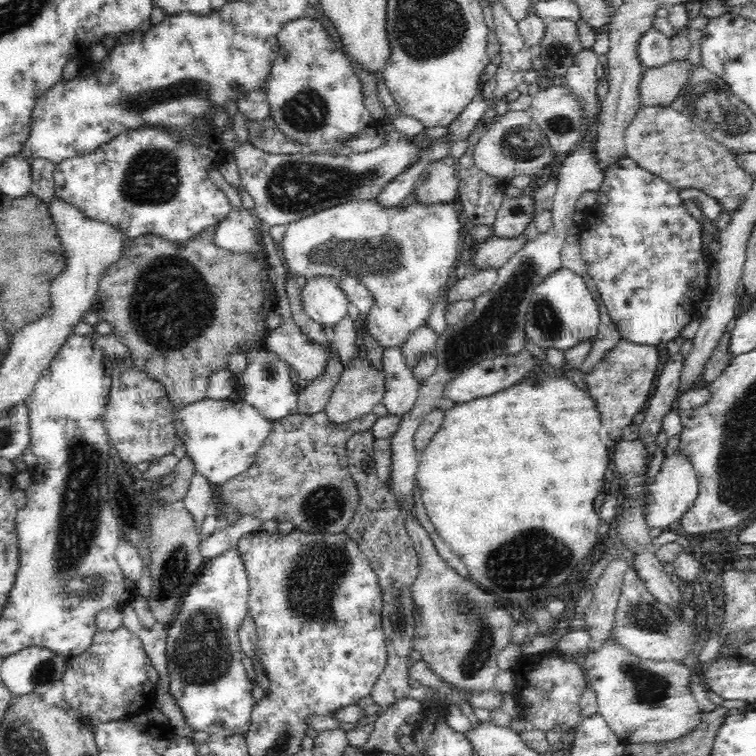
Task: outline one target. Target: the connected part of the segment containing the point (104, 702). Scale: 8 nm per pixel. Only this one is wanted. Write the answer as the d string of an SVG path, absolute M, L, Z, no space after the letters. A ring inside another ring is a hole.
M124 625L120 628L116 628L112 631L96 631L92 644L78 657L70 658L65 666L65 671L62 675L62 684L63 684L63 703L72 708L75 712L78 712L82 715L88 715L99 722L111 722L111 721L120 721L129 717L133 717L136 714L142 714L148 712L150 708L154 707L156 704L156 687L150 681L150 677L147 675L147 665L150 662L149 658L146 656L146 651L144 650L143 642L133 633L130 632L128 628Z

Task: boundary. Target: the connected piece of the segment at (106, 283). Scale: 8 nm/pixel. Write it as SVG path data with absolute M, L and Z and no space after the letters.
M215 227L209 228L200 233L199 236L184 242L182 245L178 245L174 241L168 241L164 237L152 236L152 234L140 236L136 239L128 239L126 240L126 246L122 256L114 264L107 266L107 269L101 274L98 281L98 290L92 310L97 312L100 321L106 321L112 325L112 334L128 346L128 350L130 350L129 357L134 361L134 364L148 374L150 378L157 380L163 385L166 396L170 404L173 405L174 410L180 409L184 405L204 400L207 397L208 376L227 368L226 362L230 358L230 354L234 352L236 346L241 346L243 350L251 351L254 348L254 342L262 336L264 330L267 330L266 312L260 310L266 308L264 306L264 300L266 300L268 294L272 294L273 288L269 274L267 273L265 261L253 256L252 252L238 253L228 249L218 248L218 246L214 245L214 233Z

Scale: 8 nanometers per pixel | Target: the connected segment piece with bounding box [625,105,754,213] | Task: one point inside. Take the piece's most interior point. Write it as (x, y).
(669, 144)

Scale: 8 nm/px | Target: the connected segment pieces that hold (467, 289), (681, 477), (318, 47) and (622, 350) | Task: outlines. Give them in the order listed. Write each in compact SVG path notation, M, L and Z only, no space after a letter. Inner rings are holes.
M497 268L466 273L464 278L458 279L454 286L448 289L445 294L445 302L449 306L456 300L474 300L478 298L480 294L493 287L496 276Z
M678 449L673 456L665 456L660 472L654 478L654 482L650 484L648 495L645 496L646 506L644 508L647 526L650 529L660 528L660 530L668 531L669 527L675 522L679 522L694 505L694 500L696 500L698 494L699 483L688 457L680 455Z
M301 17L286 22L277 37L279 48L271 65L270 76L266 80L264 90L270 104L270 114L277 124L278 130L290 140L305 144L310 153L347 153L346 142L366 128L379 128L376 119L364 106L362 82L352 69L348 57L340 47L332 41L324 29L320 19Z
M621 339L605 353L591 372L583 374L589 395L601 414L604 434L610 440L623 441L623 430L632 424L635 414L644 412L652 394L650 388L657 364L656 346L639 345Z

